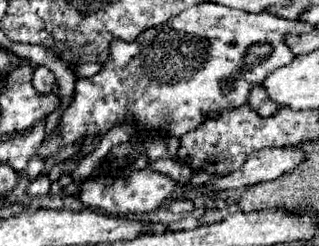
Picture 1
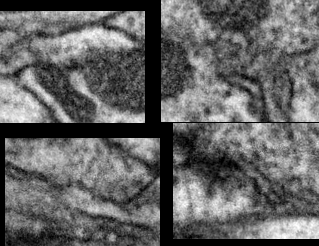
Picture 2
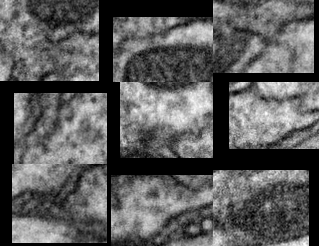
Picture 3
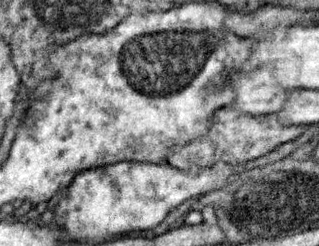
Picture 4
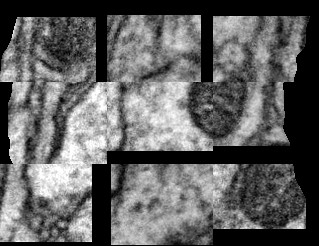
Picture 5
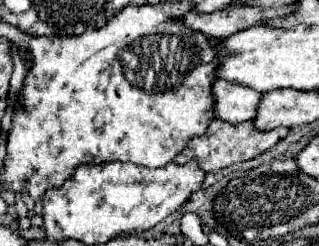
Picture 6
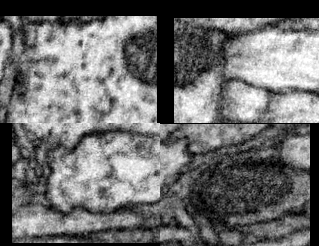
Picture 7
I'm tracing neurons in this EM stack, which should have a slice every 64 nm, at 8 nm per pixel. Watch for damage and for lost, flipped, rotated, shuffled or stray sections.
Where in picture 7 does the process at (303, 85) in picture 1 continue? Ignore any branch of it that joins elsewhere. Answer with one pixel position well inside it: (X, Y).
(240, 102)

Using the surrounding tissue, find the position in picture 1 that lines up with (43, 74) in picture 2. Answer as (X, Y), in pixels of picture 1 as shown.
(263, 50)

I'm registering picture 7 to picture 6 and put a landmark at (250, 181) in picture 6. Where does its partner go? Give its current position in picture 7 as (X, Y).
(238, 166)

